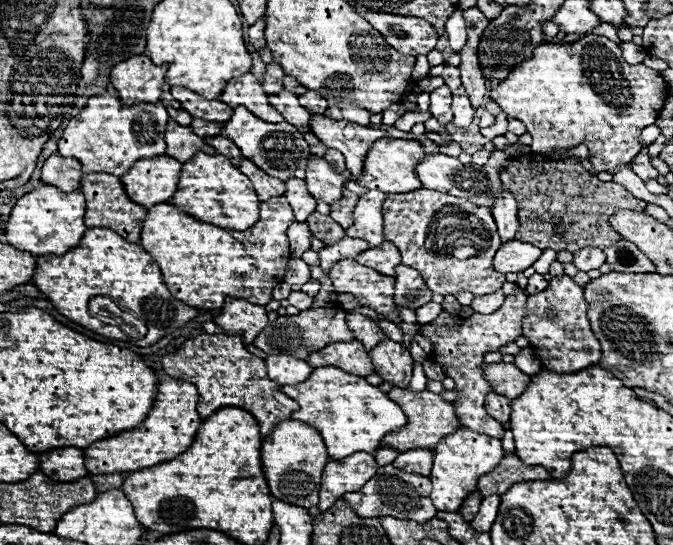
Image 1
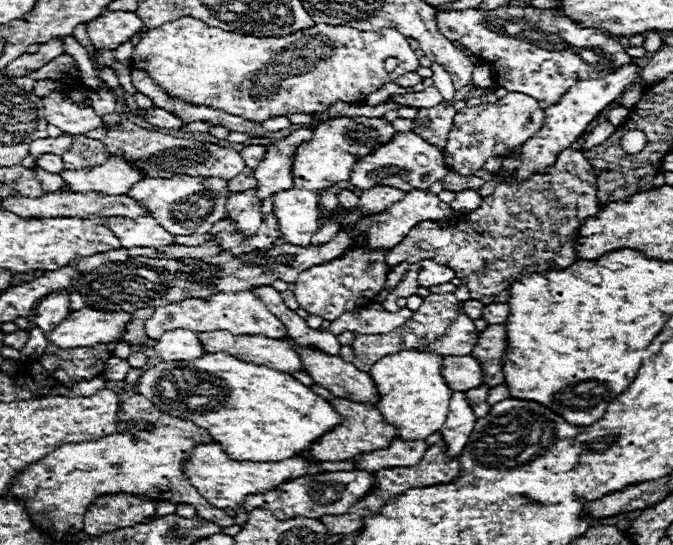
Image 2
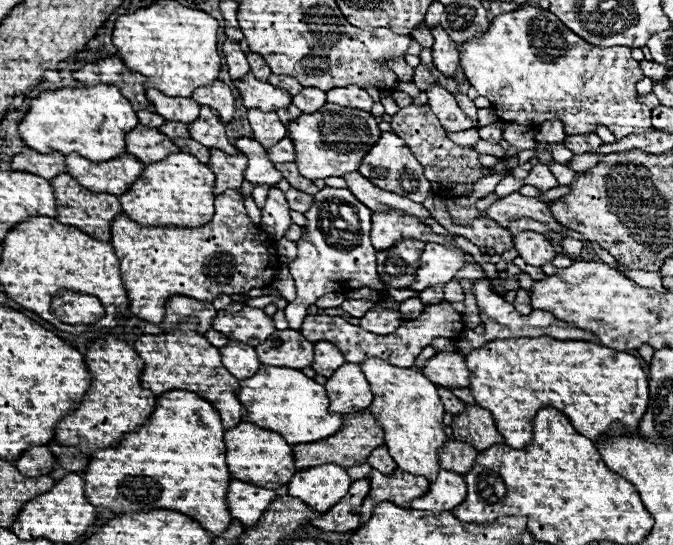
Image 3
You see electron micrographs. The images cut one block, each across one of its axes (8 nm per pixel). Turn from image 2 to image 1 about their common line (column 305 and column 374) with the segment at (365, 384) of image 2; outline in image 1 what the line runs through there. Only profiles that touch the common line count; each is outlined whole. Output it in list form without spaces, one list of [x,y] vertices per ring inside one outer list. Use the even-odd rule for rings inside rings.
[[[382,340],[376,348],[370,350],[370,354],[372,354],[374,370],[386,382],[392,382],[398,388],[408,388],[414,360],[402,344],[392,342],[392,340]]]

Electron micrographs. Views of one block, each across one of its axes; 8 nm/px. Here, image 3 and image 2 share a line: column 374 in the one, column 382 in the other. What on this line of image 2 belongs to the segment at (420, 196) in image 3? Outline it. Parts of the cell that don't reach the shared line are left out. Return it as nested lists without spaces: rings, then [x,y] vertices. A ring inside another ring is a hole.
[[[398,132],[390,142],[386,142],[386,146],[378,146],[374,154],[368,154],[366,158],[358,158],[358,162],[354,164],[354,174],[350,174],[350,184],[354,184],[360,190],[378,184],[394,186],[406,192],[428,190],[434,182],[442,180],[444,172],[446,172],[444,154],[436,146],[424,142],[420,136],[412,132]]]

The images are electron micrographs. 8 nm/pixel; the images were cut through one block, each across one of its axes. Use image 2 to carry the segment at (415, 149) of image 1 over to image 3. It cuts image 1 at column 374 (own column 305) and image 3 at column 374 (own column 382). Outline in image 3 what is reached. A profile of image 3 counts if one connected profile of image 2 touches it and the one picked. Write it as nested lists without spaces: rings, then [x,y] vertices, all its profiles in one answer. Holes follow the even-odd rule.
[[[326,102],[318,112],[302,114],[296,120],[288,122],[288,138],[294,142],[296,150],[296,166],[300,174],[308,180],[324,180],[328,176],[342,176],[348,172],[356,172],[360,158],[368,154],[368,150],[380,138],[378,122],[370,112],[352,110],[346,106],[336,106]]]

